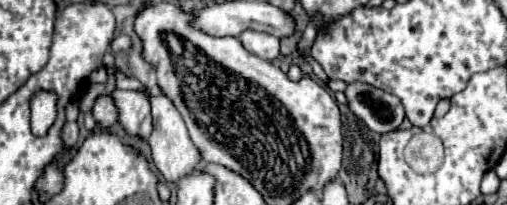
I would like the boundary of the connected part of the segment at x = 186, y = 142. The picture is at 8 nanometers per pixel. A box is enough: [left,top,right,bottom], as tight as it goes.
[149,97,201,183]

